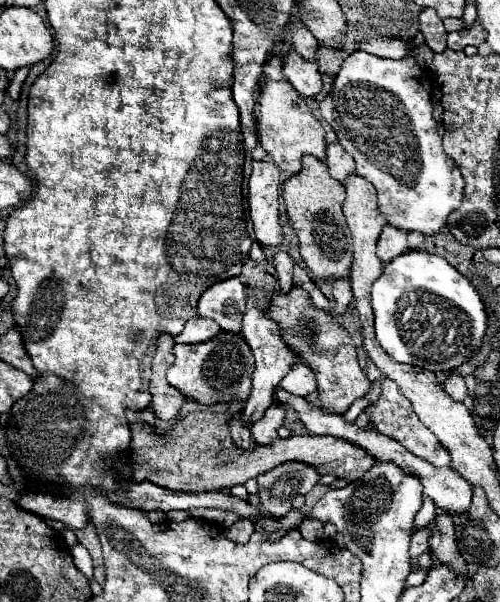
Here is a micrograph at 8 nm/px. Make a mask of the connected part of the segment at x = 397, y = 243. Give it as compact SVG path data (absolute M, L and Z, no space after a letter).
M385 226L381 232L381 238L377 242L377 258L385 260L385 264L389 260L393 260L395 256L399 256L401 252L407 252L409 244L407 244L407 232L401 232L393 226Z

